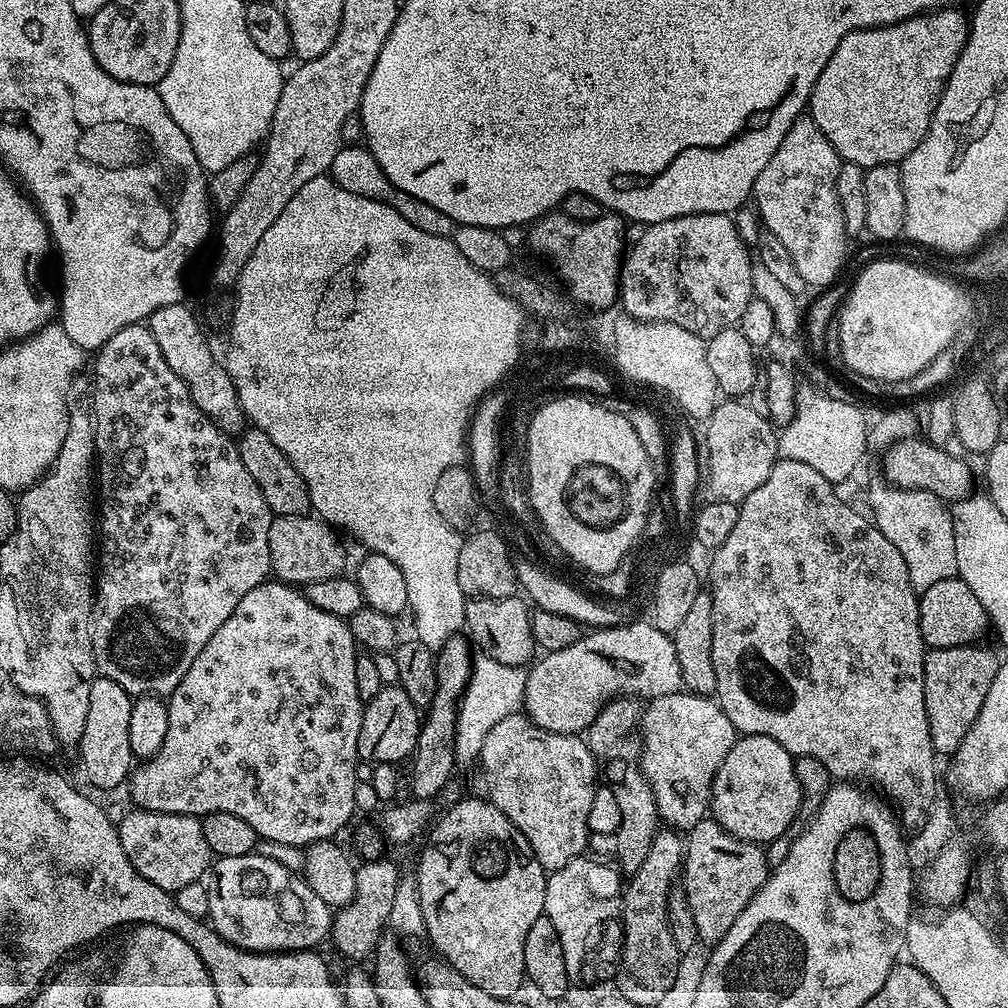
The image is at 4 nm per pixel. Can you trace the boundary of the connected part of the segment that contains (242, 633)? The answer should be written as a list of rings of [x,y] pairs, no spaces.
[[[265,582],[260,584],[214,630],[214,638],[202,646],[202,654],[194,658],[190,670],[178,682],[178,686],[167,697],[168,717],[170,726],[166,726],[166,738],[158,750],[149,760],[143,761],[131,773],[132,804],[138,808],[154,810],[162,814],[186,814],[201,818],[225,812],[238,814],[238,818],[246,818],[250,826],[254,826],[257,837],[261,841],[272,840],[275,844],[295,844],[309,846],[320,840],[331,840],[352,820],[356,812],[356,764],[360,760],[358,750],[358,734],[362,730],[365,701],[358,694],[358,678],[356,677],[356,658],[358,643],[348,629],[348,621],[343,616],[326,614],[305,598],[299,587],[283,582]]]

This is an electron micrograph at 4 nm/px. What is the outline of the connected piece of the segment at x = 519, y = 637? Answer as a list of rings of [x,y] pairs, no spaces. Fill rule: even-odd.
[[[519,595],[497,600],[485,596],[469,599],[464,606],[464,628],[471,643],[476,648],[480,647],[479,651],[483,655],[494,658],[506,666],[527,665],[533,659],[532,652],[537,651],[532,633],[532,612]]]

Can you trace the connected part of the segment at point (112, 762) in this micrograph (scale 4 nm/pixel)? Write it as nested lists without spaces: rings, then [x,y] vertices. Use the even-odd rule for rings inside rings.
[[[97,675],[90,686],[90,706],[86,706],[86,730],[78,745],[80,764],[96,788],[116,788],[129,779],[134,768],[130,750],[130,710],[133,697],[118,682]],[[133,763],[133,764],[132,764]]]

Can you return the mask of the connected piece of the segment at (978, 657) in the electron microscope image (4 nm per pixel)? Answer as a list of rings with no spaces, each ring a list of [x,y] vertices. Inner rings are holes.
[[[977,642],[925,651],[924,709],[930,726],[930,742],[941,757],[951,757],[962,746],[962,738],[974,726],[986,694],[990,694],[990,682],[994,682],[994,674],[1000,668],[998,656],[982,645]]]

